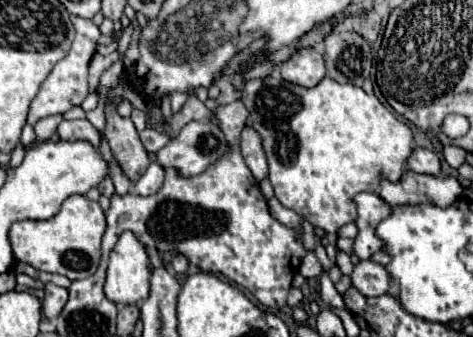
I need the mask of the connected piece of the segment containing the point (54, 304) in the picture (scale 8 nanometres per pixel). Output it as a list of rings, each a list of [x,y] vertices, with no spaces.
[[[50,282],[46,284],[44,290],[46,290],[46,296],[42,300],[42,310],[44,310],[46,318],[54,320],[62,312],[62,308],[64,308],[64,304],[68,300],[68,290],[62,288],[62,286],[50,284]]]

